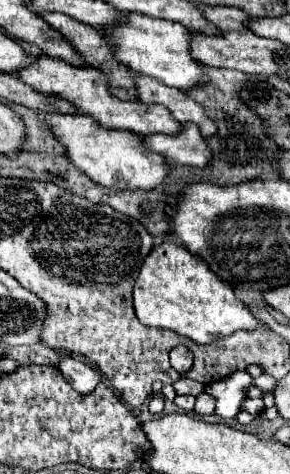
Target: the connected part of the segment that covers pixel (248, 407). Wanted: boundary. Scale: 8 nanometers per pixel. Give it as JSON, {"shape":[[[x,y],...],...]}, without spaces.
{"shape":[[[262,398],[250,399],[244,401],[241,411],[247,411],[254,417],[259,416],[265,410]]]}

